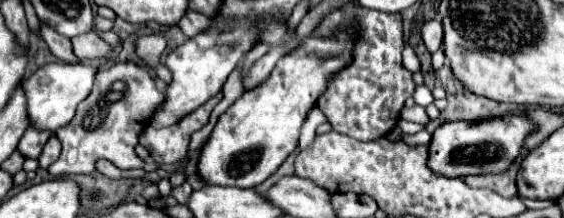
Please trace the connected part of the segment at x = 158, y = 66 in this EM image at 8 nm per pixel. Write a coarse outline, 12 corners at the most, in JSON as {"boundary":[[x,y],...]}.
{"boundary":[[157,33],[139,37],[135,53],[166,84],[172,74],[163,63],[165,39]]}

